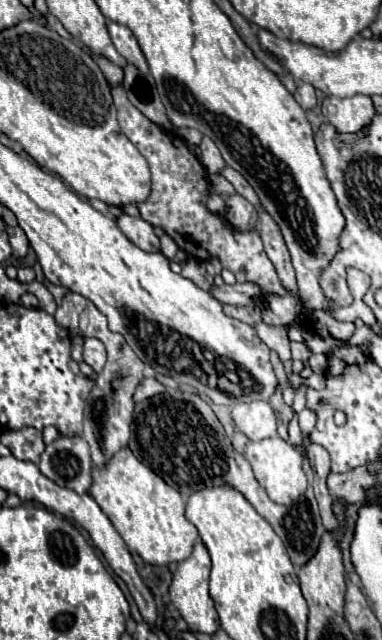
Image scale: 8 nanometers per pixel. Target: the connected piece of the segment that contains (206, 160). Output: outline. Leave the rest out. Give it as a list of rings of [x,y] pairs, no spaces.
[[[202,137],[202,141],[200,141],[198,147],[200,147],[200,151],[202,151],[202,165],[206,167],[206,171],[208,171],[208,173],[218,173],[218,171],[222,171],[222,167],[224,167],[226,163],[224,163],[224,159],[222,159],[216,143],[214,143],[210,137]]]

